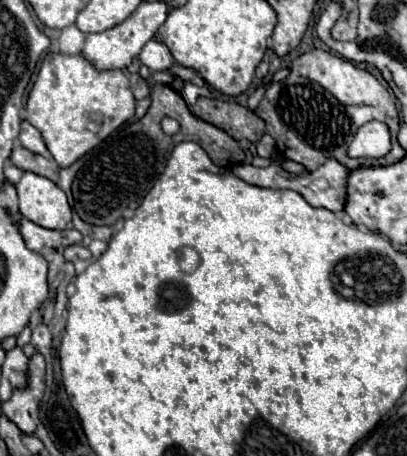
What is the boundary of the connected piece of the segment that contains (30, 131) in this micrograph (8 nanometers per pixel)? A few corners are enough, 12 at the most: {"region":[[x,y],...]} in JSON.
{"region":[[22,122],[20,144],[50,158],[44,140],[30,122]]}

